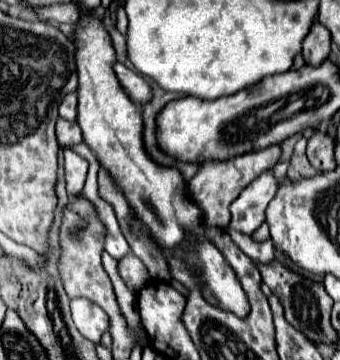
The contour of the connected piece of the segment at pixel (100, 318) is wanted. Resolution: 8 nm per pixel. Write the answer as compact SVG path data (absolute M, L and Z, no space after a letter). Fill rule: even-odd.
M74 299L70 307L72 307L72 317L78 331L86 339L98 343L102 333L108 329L108 315L90 299Z

